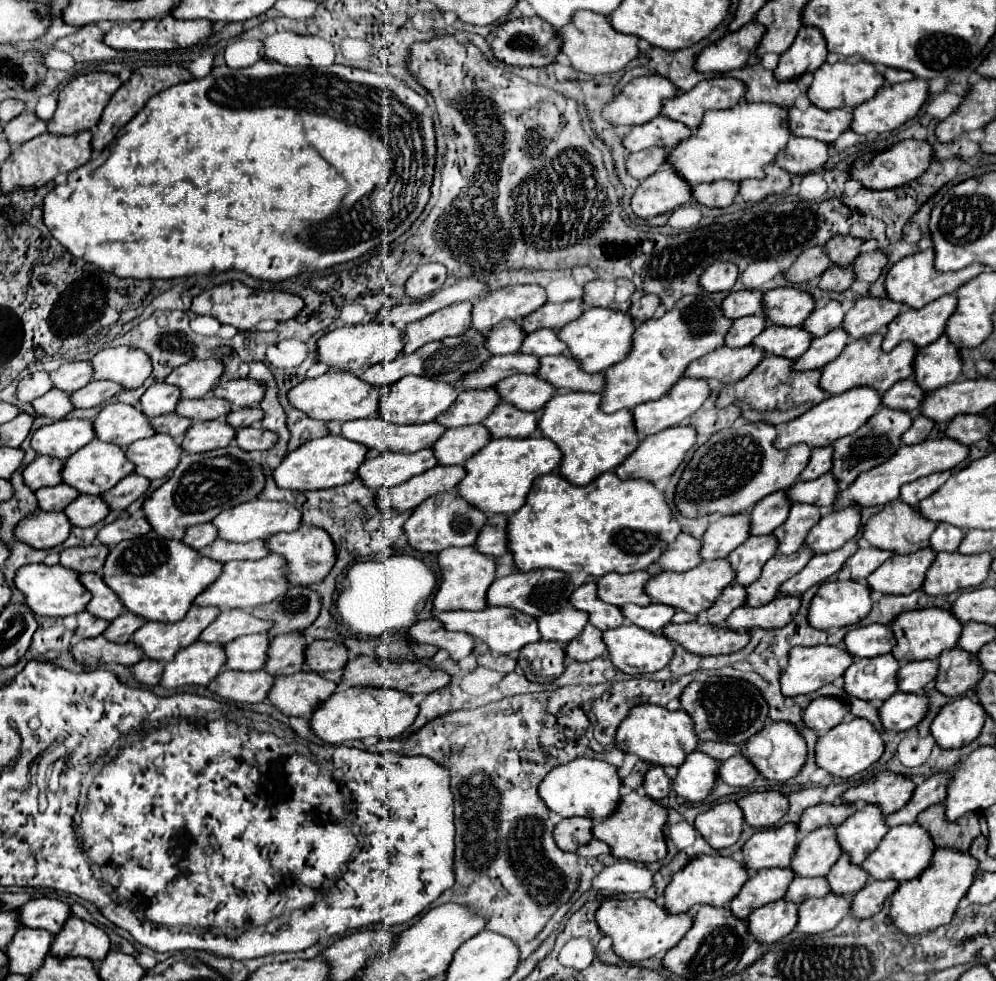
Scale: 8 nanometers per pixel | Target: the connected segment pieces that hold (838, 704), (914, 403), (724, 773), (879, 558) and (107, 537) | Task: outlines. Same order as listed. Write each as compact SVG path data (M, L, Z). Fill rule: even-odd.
M818 697L804 709L804 723L810 729L816 729L818 735L824 735L832 727L848 717L850 707L836 697Z
M902 379L900 383L894 383L884 395L882 405L888 409L900 409L914 413L920 407L920 399L924 399L924 391L920 391L912 379Z
M736 755L720 765L720 779L734 787L746 787L758 775L760 775L758 769L744 755Z
M858 547L858 551L846 561L846 567L850 569L850 577L854 581L864 581L888 557L888 551L876 551L874 547Z
M124 517L124 519L116 519L116 521L108 523L108 525L104 525L100 529L96 541L112 547L112 545L116 545L120 541L136 539L140 535L146 535L150 529L152 527L150 527L150 523L144 517L140 517L140 519L136 519L136 517Z

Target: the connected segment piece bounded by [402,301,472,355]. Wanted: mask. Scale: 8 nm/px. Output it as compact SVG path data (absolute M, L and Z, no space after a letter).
M464 301L452 307L444 307L416 323L408 323L408 327L404 327L402 331L404 333L402 355L410 355L412 351L420 349L424 343L462 335L470 327L470 311L472 303Z

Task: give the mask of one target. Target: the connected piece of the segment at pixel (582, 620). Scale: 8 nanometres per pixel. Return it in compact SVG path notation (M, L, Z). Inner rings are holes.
M566 607L556 613L548 613L536 619L538 629L544 641L556 641L560 645L566 645L574 639L576 631L582 631L588 623L588 617L582 611L576 611L574 607Z

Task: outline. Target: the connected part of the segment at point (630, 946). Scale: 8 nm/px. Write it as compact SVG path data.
M606 899L596 915L596 925L602 935L608 935L612 939L614 953L630 963L638 963L652 957L662 957L666 951L670 951L692 927L692 917L688 913L680 915L668 915L664 907L656 905L652 899Z

